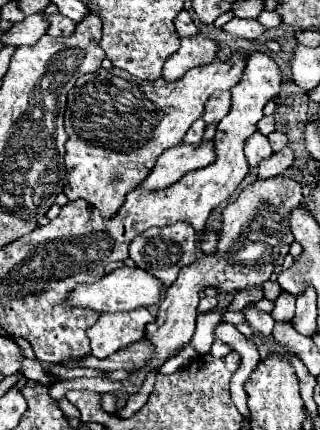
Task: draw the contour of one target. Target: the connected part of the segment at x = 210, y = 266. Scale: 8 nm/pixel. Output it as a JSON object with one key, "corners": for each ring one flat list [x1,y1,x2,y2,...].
{"corners":[[272,177,264,181,256,181,248,185,240,197,230,203,222,211,222,229,218,235,218,247,214,255,202,255,194,263,186,265,178,279,166,289,166,297,160,303,160,313,156,323,148,325,146,339,156,347,154,359,132,373,130,381,140,385,146,373,154,367,160,367,168,355,180,347,184,347,192,335,196,325,196,309,200,301,200,293,206,287,216,287,220,291,240,291,244,287,262,285,270,279,276,265,282,265,288,249,294,241,294,235,288,225,290,211,294,211,302,203,302,187,294,179,288,177]]}

